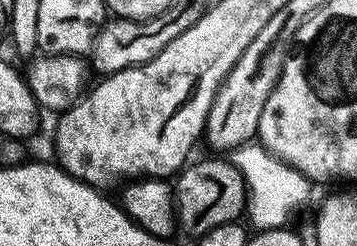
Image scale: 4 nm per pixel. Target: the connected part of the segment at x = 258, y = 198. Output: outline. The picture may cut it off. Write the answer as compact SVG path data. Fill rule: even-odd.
M243 146L233 153L232 162L246 180L248 189L249 223L255 229L281 228L287 223L286 218L291 214L296 204L302 203L310 196L311 181L302 173L282 163L277 156L271 156L261 146Z

